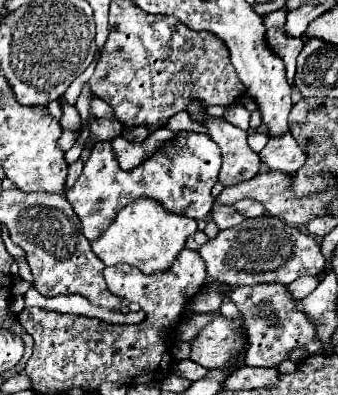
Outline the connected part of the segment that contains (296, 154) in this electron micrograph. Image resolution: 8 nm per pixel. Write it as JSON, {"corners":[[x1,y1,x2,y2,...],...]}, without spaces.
{"corners":[[291,133,283,137,271,137,269,143,263,147,263,151,259,153,259,157,269,169,283,173,295,173,299,165,303,165,307,159,307,155,297,145]]}

